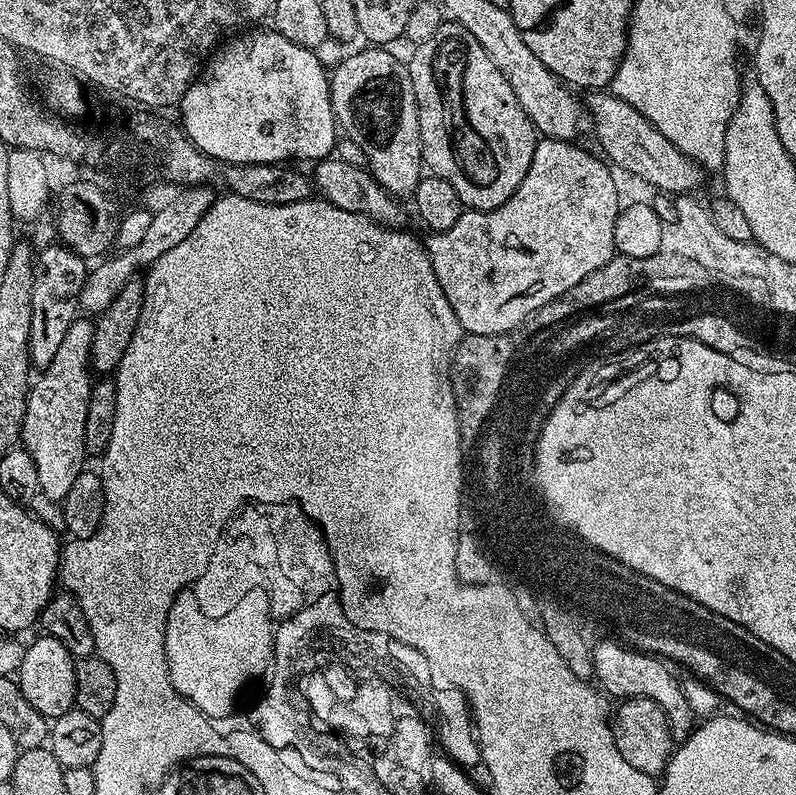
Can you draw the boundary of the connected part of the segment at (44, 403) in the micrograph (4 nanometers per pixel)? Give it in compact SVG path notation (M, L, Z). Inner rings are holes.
M78 318L66 330L66 338L62 338L58 350L54 354L54 362L35 377L31 385L26 414L20 427L20 440L34 458L34 467L38 469L38 486L46 498L54 498L63 502L66 494L70 494L70 486L74 486L74 478L85 471L86 453L84 451L84 435L86 434L86 406L90 406L90 394L94 383L90 371L92 363L92 343L94 342L93 321Z

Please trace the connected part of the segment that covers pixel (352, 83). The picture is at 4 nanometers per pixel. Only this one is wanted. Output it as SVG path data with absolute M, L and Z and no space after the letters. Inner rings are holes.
M364 46L361 52L356 52L353 56L352 53L345 55L344 60L331 69L332 113L336 116L339 131L358 142L364 163L377 182L392 196L408 198L415 192L422 175L418 106L407 63L388 51L392 50L384 46Z

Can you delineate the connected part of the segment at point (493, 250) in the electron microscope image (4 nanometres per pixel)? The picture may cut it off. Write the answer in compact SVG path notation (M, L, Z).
M537 139L534 158L530 162L530 170L526 170L526 178L522 178L518 190L514 190L514 194L510 194L510 198L506 198L506 202L502 202L502 206L489 212L465 210L458 218L458 222L454 222L454 226L450 226L450 230L433 232L427 237L429 239L426 240L428 257L432 263L434 274L438 278L438 286L442 286L442 294L446 294L446 302L450 302L450 310L454 310L460 327L465 333L501 335L503 332L515 330L546 302L558 298L564 291L578 286L578 282L582 282L582 278L594 274L594 270L606 266L606 262L610 262L610 258L617 255L614 226L622 207L618 202L617 191L614 190L611 178L612 168L599 155L591 156L586 149L579 148L578 145L579 143L570 140Z

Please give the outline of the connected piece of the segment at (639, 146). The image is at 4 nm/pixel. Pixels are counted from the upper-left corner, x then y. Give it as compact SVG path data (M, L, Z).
M596 90L586 100L590 113L590 128L596 131L596 140L600 143L599 151L606 157L607 163L618 166L631 173L646 178L652 186L664 194L692 194L696 187L706 179L700 165L695 164L682 150L678 150L658 126L654 126L630 102L612 95L608 90Z

